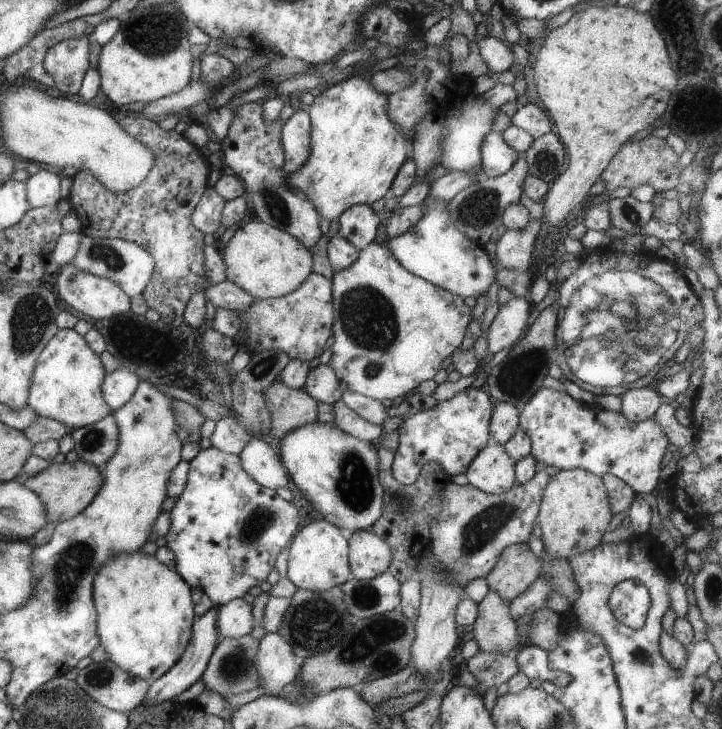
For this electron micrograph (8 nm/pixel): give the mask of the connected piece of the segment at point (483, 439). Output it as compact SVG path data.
M475 386L403 420L396 430L399 446L392 462L394 479L399 484L410 485L416 482L422 468L430 462L438 462L438 466L442 466L442 472L448 474L451 479L466 473L476 454L488 445L493 408L494 400L486 390L482 386Z

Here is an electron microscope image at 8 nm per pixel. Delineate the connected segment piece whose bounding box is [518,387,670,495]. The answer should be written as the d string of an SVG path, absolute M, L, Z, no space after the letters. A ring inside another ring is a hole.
M543 387L530 396L530 400L519 411L518 418L518 428L529 436L532 442L530 454L534 456L534 462L554 466L558 470L582 469L600 477L612 474L626 482L636 495L655 492L656 486L661 482L662 459L670 448L670 442L664 428L656 422L654 416L643 422L631 422L622 412L607 410L596 402L579 402L564 392Z

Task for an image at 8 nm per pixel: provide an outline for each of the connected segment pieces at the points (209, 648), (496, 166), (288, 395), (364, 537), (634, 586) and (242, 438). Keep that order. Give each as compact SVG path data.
M215 605L214 608L210 608L210 611L204 614L204 616L195 618L192 626L192 638L190 638L190 643L185 649L182 657L166 672L166 674L156 681L151 682L150 688L142 701L142 705L149 708L158 706L163 702L173 702L175 697L186 691L198 680L201 680L202 674L204 674L204 670L208 667L210 658L218 644L216 642L216 638L218 638L218 630L216 630L216 614L218 614L218 608L219 607Z
M491 131L484 138L481 156L484 177L492 178L509 172L522 156L522 152L511 148L503 140L502 133Z
M278 379L266 390L265 400L270 410L271 430L280 436L306 424L318 422L319 402L310 398L303 388L288 388Z
M368 529L348 533L349 566L358 580L370 580L388 571L392 550Z
M631 578L614 586L608 606L618 622L632 629L640 629L646 623L651 597L642 579Z
M226 416L216 422L216 428L209 439L212 447L239 456L250 438L250 433L240 426L235 416Z

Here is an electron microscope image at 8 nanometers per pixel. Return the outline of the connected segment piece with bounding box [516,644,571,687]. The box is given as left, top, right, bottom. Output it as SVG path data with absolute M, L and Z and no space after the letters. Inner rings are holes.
M527 645L516 656L516 666L519 672L528 676L530 680L539 678L544 682L552 682L558 687L566 687L570 682L570 675L565 672L553 671L548 668L548 652L535 645Z

